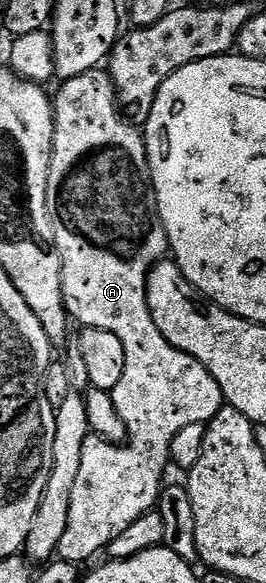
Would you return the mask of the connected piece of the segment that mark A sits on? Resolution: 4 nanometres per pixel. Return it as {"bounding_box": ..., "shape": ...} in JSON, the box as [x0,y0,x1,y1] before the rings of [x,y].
{"bounding_box":[48,68,225,566],"shape":[[[102,68],[91,69],[85,75],[66,78],[60,85],[63,86],[60,87],[59,94],[54,94],[53,97],[55,130],[52,139],[52,162],[49,163],[48,215],[52,221],[54,250],[60,255],[63,305],[72,322],[80,321],[80,326],[83,327],[113,331],[113,335],[117,335],[117,339],[121,339],[121,347],[125,347],[125,375],[121,375],[121,383],[117,383],[117,387],[111,390],[110,394],[116,405],[117,415],[124,421],[127,428],[127,440],[124,444],[111,444],[94,435],[87,436],[85,439],[85,447],[81,447],[81,472],[77,474],[77,479],[73,483],[73,499],[69,499],[69,523],[65,526],[65,536],[62,537],[57,550],[58,560],[82,566],[83,561],[97,556],[98,553],[102,554],[107,545],[113,543],[113,539],[117,539],[117,535],[121,535],[121,531],[127,530],[132,523],[137,523],[137,519],[141,519],[141,515],[152,512],[156,508],[159,494],[165,485],[163,472],[166,471],[167,465],[169,469],[171,444],[173,439],[177,439],[177,431],[181,431],[193,423],[206,425],[219,414],[220,409],[224,408],[225,402],[217,379],[213,379],[213,375],[209,375],[209,371],[200,361],[170,345],[165,339],[165,335],[161,335],[161,331],[157,331],[157,323],[153,323],[153,315],[149,311],[147,274],[157,262],[168,256],[169,246],[167,232],[159,218],[155,189],[151,186],[151,168],[147,162],[147,144],[143,141],[143,133],[121,112],[110,72],[104,71]]]}

